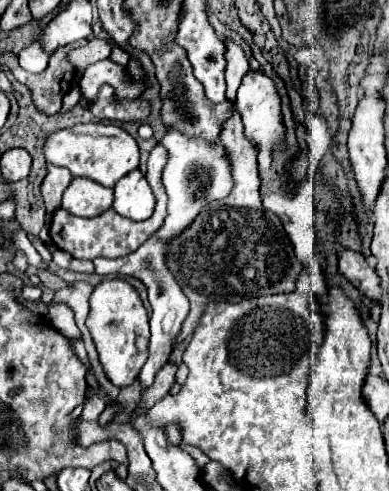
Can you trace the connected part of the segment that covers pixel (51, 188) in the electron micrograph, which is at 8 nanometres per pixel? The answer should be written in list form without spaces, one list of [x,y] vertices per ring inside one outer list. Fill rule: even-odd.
[[[48,164],[48,174],[46,174],[46,178],[42,180],[42,186],[40,186],[42,200],[44,200],[44,206],[46,206],[48,214],[52,214],[60,208],[62,192],[70,184],[70,180],[72,180],[72,174],[66,168]]]

